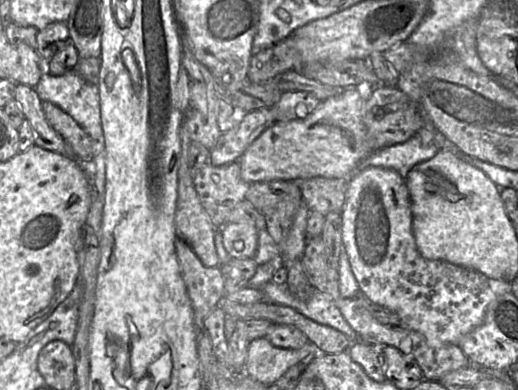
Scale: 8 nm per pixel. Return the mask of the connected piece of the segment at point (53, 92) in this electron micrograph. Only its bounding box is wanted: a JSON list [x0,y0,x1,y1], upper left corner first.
[35,69,106,200]

